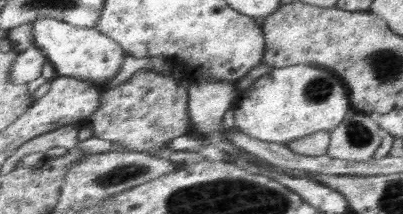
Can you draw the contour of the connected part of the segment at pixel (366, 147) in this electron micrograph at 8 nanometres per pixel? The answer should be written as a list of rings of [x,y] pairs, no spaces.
[[[360,110],[350,111],[345,120],[330,132],[331,139],[327,153],[332,158],[368,160],[375,155],[376,150],[387,135],[387,132],[381,128],[381,124],[374,122],[366,113],[361,113]]]

